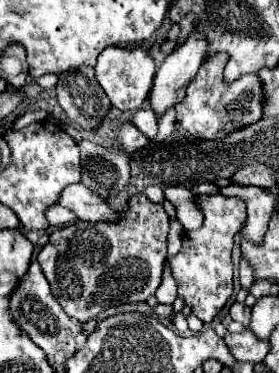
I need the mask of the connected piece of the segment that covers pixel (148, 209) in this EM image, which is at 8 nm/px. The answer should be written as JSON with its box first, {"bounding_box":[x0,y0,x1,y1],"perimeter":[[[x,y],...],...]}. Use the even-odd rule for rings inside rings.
{"bounding_box":[37,195,169,321],"perimeter":[[[135,195],[129,201],[125,219],[121,223],[89,223],[75,221],[67,227],[61,227],[49,235],[49,243],[41,249],[37,261],[45,279],[51,285],[53,297],[59,301],[63,311],[79,321],[89,321],[97,317],[103,309],[121,303],[135,303],[149,299],[161,285],[161,265],[167,255],[167,233],[169,233],[169,215],[161,203],[149,201],[145,195]]]}

